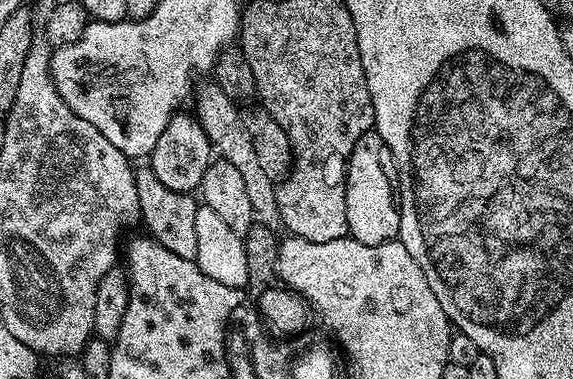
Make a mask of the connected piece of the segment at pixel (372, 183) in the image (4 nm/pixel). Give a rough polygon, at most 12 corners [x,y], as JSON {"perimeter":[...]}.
{"perimeter":[[371,130],[345,178],[349,235],[363,245],[401,234],[397,162]]}

